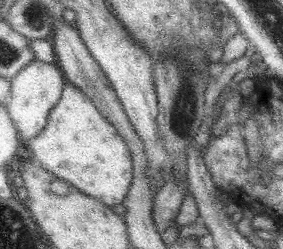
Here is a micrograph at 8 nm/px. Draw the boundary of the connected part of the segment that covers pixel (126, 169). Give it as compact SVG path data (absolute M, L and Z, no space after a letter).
M67 82L58 104L54 105L54 109L48 116L46 128L33 139L28 140L30 146L27 147L38 158L38 164L42 164L46 170L70 182L86 196L96 198L106 206L113 207L124 202L133 179L132 155L124 140L116 132L116 128L94 108L92 100L79 88Z

